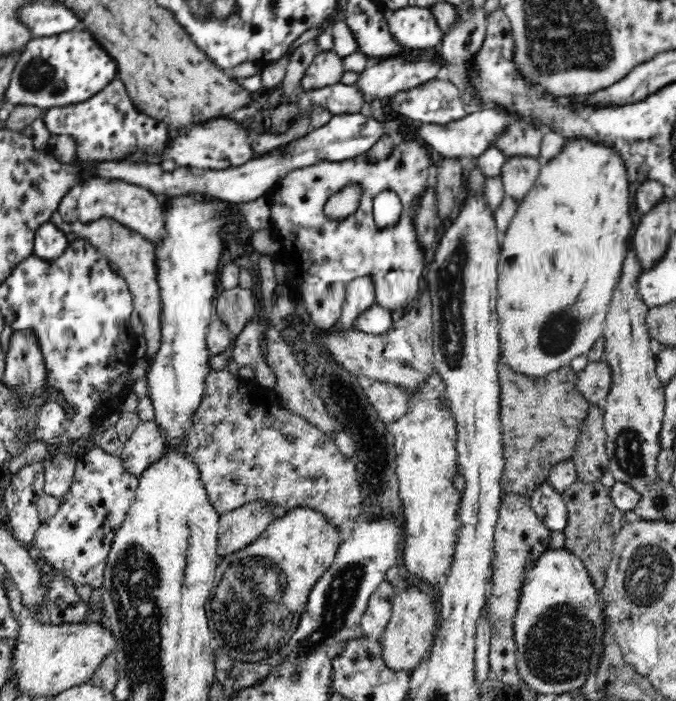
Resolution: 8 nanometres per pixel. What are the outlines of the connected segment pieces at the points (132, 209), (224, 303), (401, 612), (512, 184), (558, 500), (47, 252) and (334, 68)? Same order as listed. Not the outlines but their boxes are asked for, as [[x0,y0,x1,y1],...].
[[75,178,166,248],[212,286,256,341],[379,585,440,671],[500,157,541,201],[530,479,568,532],[33,221,69,261],[300,51,344,95]]

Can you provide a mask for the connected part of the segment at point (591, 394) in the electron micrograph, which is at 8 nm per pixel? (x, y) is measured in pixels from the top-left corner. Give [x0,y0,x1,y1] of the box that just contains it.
[576,358,612,403]

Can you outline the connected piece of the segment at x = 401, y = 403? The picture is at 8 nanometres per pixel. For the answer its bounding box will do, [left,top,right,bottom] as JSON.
[365,381,409,424]

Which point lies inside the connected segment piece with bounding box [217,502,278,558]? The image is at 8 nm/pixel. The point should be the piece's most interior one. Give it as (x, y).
(238, 528)

